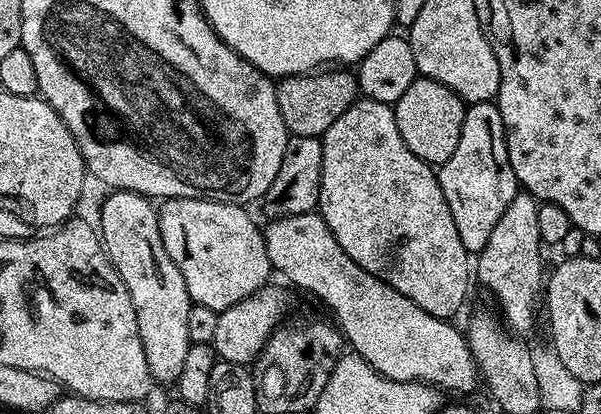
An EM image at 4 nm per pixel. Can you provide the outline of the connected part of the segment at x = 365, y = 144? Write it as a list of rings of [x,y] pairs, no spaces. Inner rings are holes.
[[[359,97],[355,99],[352,106],[344,109],[344,113],[340,113],[340,117],[336,117],[336,121],[332,121],[330,128],[320,138],[324,149],[324,161],[322,162],[320,197],[316,211],[322,216],[328,229],[332,229],[332,237],[336,237],[336,241],[340,241],[340,249],[344,249],[344,253],[348,253],[348,257],[352,257],[352,261],[356,261],[356,265],[360,265],[360,269],[364,269],[368,273],[372,273],[372,277],[392,285],[392,289],[396,289],[396,293],[404,293],[404,297],[408,297],[416,305],[420,305],[420,309],[432,313],[432,317],[447,321],[453,320],[455,318],[453,315],[461,309],[462,302],[465,301],[466,294],[470,291],[470,283],[472,287],[472,255],[471,252],[464,249],[464,241],[460,241],[460,232],[456,229],[456,221],[452,221],[452,209],[448,209],[448,201],[444,201],[444,193],[438,184],[435,168],[429,163],[420,161],[420,157],[416,157],[416,153],[412,153],[412,149],[408,149],[408,145],[404,145],[404,137],[400,137],[400,129],[396,129],[393,106]]]

